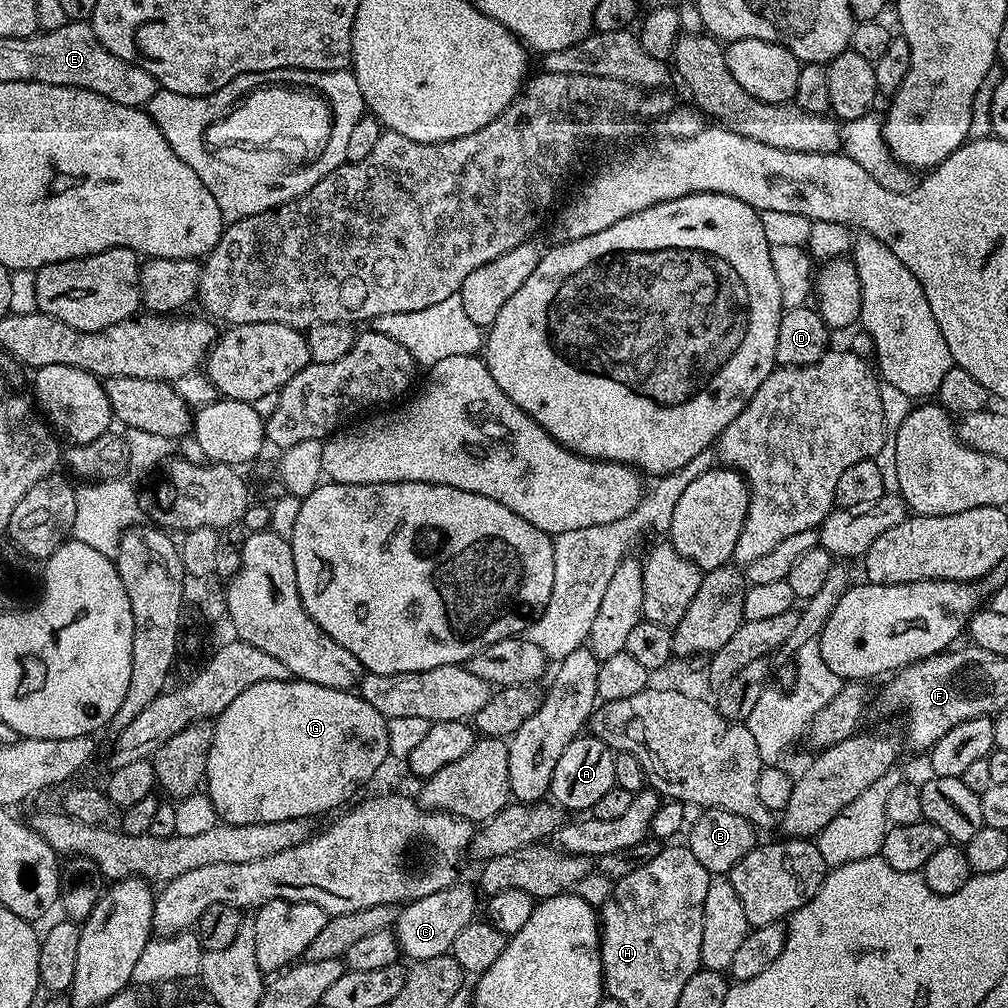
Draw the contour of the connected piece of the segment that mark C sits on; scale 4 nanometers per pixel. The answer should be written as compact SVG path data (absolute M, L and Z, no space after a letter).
M457 882L446 890L435 891L426 898L408 901L400 908L394 931L401 953L411 961L425 960L445 955L451 951L452 944L465 926L477 917L475 887Z

